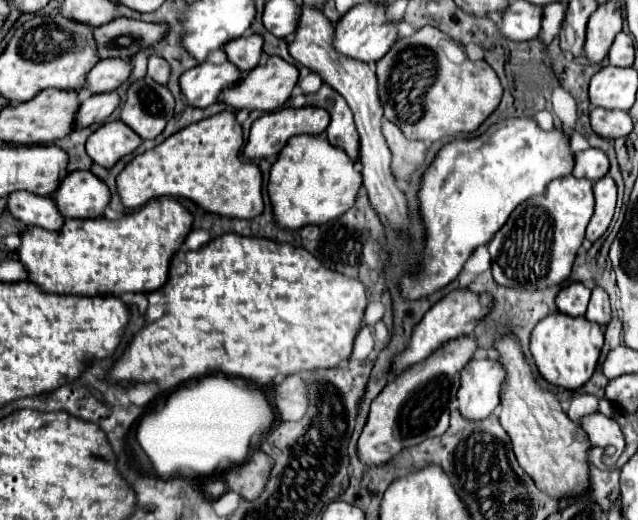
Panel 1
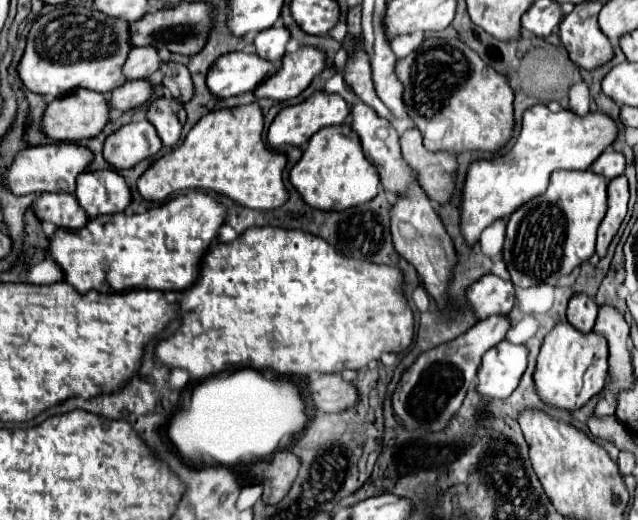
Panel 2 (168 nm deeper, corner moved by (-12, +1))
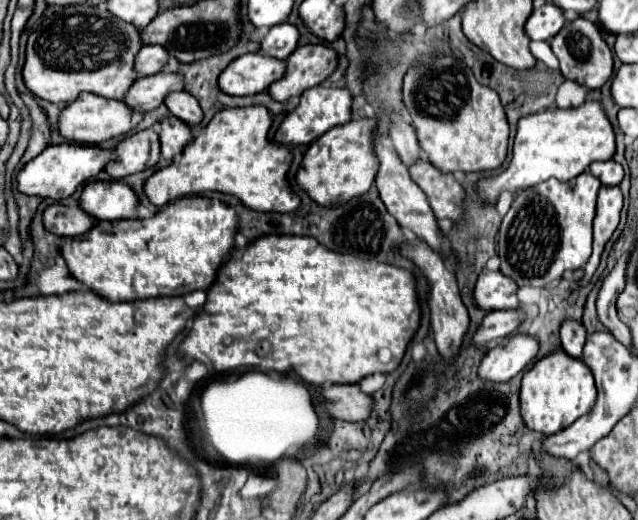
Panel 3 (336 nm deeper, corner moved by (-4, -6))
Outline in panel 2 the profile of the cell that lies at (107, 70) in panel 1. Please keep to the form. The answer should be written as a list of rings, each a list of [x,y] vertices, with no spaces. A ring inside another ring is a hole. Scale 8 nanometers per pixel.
[[[134,47],[122,71],[126,79],[148,79],[160,69],[160,57],[154,47]]]

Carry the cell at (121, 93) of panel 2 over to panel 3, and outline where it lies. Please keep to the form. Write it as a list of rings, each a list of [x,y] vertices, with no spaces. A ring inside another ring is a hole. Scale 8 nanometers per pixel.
[[[154,74],[138,78],[124,96],[124,104],[134,112],[154,110],[164,102],[168,92],[182,90],[182,78],[178,74]]]

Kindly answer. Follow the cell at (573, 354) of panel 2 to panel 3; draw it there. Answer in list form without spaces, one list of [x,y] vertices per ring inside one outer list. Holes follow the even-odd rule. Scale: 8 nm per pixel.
[[[562,350],[540,358],[522,378],[520,406],[524,422],[542,434],[556,434],[586,414],[596,402],[596,386],[592,370],[580,360],[570,358]]]

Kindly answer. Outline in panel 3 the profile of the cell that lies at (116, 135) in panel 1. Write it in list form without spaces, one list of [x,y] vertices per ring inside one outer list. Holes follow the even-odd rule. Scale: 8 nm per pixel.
[[[152,128],[140,130],[120,140],[114,152],[116,152],[116,158],[108,162],[104,168],[114,180],[152,168],[160,158],[158,134]]]

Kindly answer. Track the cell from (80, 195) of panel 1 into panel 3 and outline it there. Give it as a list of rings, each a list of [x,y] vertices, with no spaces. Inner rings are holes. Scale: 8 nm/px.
[[[92,180],[84,186],[80,208],[94,220],[124,220],[134,218],[138,198],[134,190],[118,180]]]

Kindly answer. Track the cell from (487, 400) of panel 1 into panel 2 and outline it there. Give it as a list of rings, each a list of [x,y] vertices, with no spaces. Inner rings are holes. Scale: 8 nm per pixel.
[[[504,339],[482,357],[476,389],[492,399],[506,399],[518,387],[526,365],[526,345],[514,345]]]

